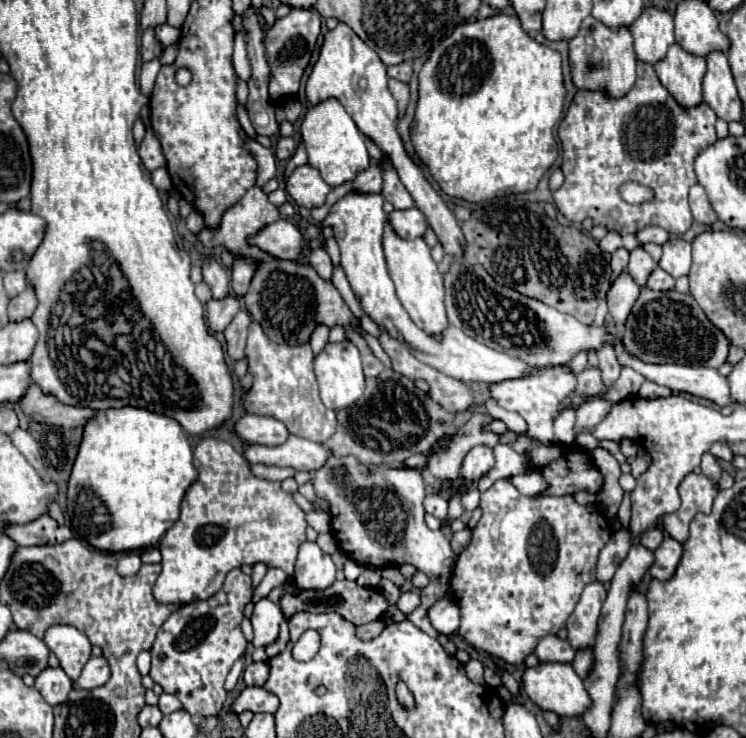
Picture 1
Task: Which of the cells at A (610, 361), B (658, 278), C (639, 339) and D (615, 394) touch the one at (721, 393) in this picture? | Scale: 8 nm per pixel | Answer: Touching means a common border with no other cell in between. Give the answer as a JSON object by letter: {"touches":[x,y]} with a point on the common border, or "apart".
{"A":{"touches":[616,355]},"B":"apart","C":{"touches":[660,363]},"D":{"touches":[635,371]}}

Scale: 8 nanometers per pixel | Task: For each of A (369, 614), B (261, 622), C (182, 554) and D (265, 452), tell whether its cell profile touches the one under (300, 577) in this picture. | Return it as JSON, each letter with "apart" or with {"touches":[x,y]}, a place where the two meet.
{"A":{"touches":[310,588]},"B":"apart","C":{"touches":[296,557]},"D":"apart"}

